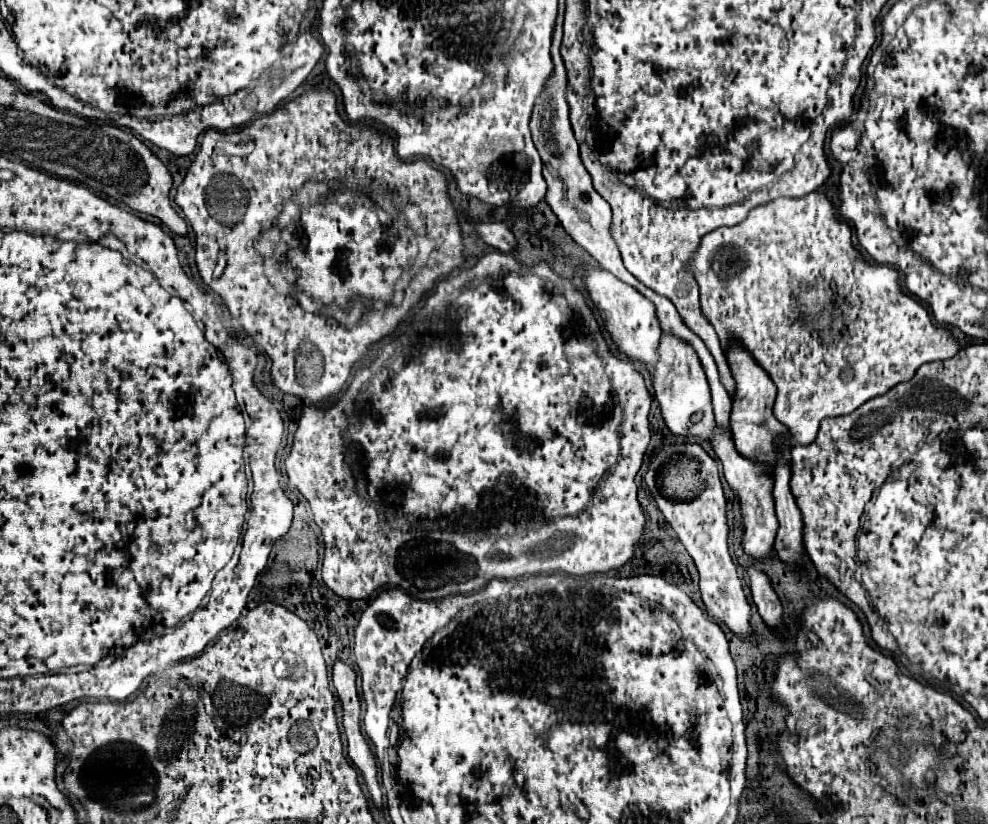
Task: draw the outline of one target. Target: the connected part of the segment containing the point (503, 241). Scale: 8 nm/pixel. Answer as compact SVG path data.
M490 222L490 224L478 224L478 234L482 240L502 252L514 252L518 248L516 236L508 230L506 224L502 222Z

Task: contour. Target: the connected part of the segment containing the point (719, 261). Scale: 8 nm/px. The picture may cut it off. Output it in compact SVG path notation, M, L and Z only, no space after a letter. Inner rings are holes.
M810 192L802 198L776 198L752 208L744 222L712 230L702 236L688 270L700 286L702 314L714 326L722 350L726 352L732 342L742 344L764 368L778 388L774 416L792 432L794 442L800 446L808 446L816 440L822 418L850 414L870 398L886 394L900 382L908 382L922 364L948 360L960 350L960 340L952 336L950 330L930 322L928 308L902 290L896 268L864 260L852 244L850 226L834 214L832 200L822 192ZM812 289L817 290L822 301L816 316L814 304L802 302ZM796 302L802 306L802 317L808 312L802 320L798 320L794 312ZM802 322L812 322L812 328L804 330ZM828 331L832 341L825 343L823 333ZM846 346L860 346L864 356L850 364L842 354Z

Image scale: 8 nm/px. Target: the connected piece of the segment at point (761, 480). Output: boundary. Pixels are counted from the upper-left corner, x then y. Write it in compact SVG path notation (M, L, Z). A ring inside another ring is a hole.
M716 426L716 430L714 430L712 446L714 446L714 454L720 458L720 462L724 466L724 478L726 478L728 486L736 492L736 496L740 500L740 512L742 512L742 520L744 520L742 548L752 558L766 560L774 552L774 538L778 532L778 518L774 514L774 500L772 500L774 482L764 474L762 464L756 464L756 462L744 458L734 448L734 442L730 442L730 438L724 434L724 430L720 426Z

